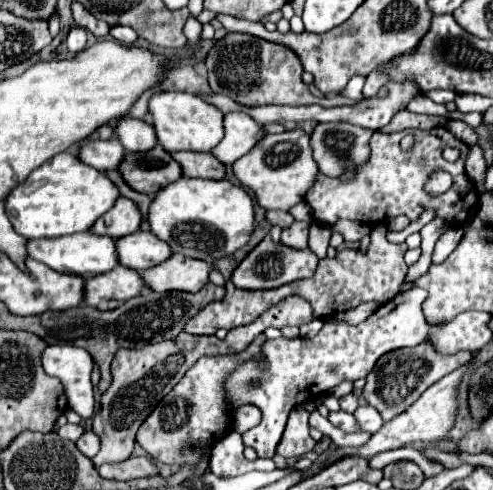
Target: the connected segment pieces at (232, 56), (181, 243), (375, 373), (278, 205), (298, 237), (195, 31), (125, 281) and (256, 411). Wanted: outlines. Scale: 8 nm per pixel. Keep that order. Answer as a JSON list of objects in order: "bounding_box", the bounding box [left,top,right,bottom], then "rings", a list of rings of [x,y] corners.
[{"bounding_box":[207,33,317,107],"rings":[[[229,33],[219,39],[207,55],[209,85],[215,93],[231,97],[245,107],[263,105],[313,105],[317,99],[311,95],[309,85],[303,83],[303,65],[299,57],[285,45],[257,39],[253,35]]]},{"bounding_box":[147,177,255,261],"rings":[[[181,177],[153,197],[147,219],[151,231],[167,241],[173,253],[203,261],[233,255],[249,243],[255,231],[255,207],[251,195],[241,185],[227,179],[211,181]]]},{"bounding_box":[363,343,473,421],"rings":[[[421,343],[415,347],[395,349],[379,357],[375,367],[369,371],[369,375],[365,377],[367,383],[363,387],[363,397],[371,407],[375,407],[381,413],[383,421],[391,421],[393,417],[409,409],[423,395],[425,389],[429,389],[433,383],[443,379],[453,369],[465,365],[471,359],[471,355],[473,355],[471,351],[459,351],[453,355],[445,355],[445,353],[439,353],[433,347],[433,343]]]},{"bounding_box":[233,129,319,211],"rings":[[[293,129],[285,131],[279,135],[265,135],[259,145],[255,145],[245,157],[237,159],[233,163],[235,177],[255,191],[259,205],[263,205],[267,211],[269,209],[281,209],[289,211],[297,203],[301,203],[307,195],[307,191],[313,187],[319,167],[313,159],[313,149],[311,149],[311,135],[305,133],[303,129]]]},{"bounding_box":[281,221,309,249],"rings":[[[295,221],[291,227],[283,229],[281,243],[291,249],[307,249],[307,237],[309,237],[309,223]]]},{"bounding_box":[183,17,201,47],"rings":[[[189,17],[187,23],[185,23],[185,29],[183,29],[185,37],[187,37],[187,47],[193,47],[199,43],[201,39],[201,31],[199,31],[199,21],[195,17]]]},{"bounding_box":[85,265,149,307],"rings":[[[117,265],[113,273],[101,273],[101,277],[91,277],[85,281],[85,305],[95,307],[103,299],[129,301],[143,289],[149,287],[139,271]]]},{"bounding_box":[235,403,261,433],"rings":[[[245,403],[235,411],[235,429],[239,433],[243,433],[245,429],[255,427],[261,421],[261,409],[257,405]]]}]

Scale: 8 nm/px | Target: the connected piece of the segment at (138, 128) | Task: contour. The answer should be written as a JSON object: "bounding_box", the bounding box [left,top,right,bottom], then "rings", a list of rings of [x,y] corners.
{"bounding_box":[117,119,157,151],"rings":[[[121,119],[117,123],[117,137],[127,151],[149,151],[157,145],[157,133],[151,123],[141,119]]]}

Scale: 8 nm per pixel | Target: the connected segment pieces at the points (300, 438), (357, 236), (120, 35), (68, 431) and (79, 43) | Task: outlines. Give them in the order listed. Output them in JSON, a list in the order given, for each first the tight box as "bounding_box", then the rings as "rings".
[{"bounding_box":[277,405,315,459],"rings":[[[297,405],[289,413],[285,433],[281,437],[281,443],[277,445],[277,455],[285,459],[299,459],[315,447],[315,439],[309,435],[307,419],[309,419],[309,413],[301,405]]]},{"bounding_box":[331,221,371,243],"rings":[[[339,221],[337,225],[331,227],[333,233],[341,233],[345,243],[357,243],[361,241],[365,235],[371,233],[371,229],[367,225],[361,225],[359,221]]]},{"bounding_box":[109,25,137,45],"rings":[[[113,25],[111,31],[109,31],[109,35],[111,35],[115,41],[123,43],[123,45],[133,45],[135,39],[137,39],[137,33],[135,33],[131,27],[121,27],[121,25]]]},{"bounding_box":[57,423,83,441],"rings":[[[67,423],[67,425],[63,425],[63,427],[57,429],[57,435],[59,435],[61,439],[77,441],[77,439],[83,435],[83,429],[81,429],[81,425],[71,425],[71,423]]]},{"bounding_box":[67,27,87,53],"rings":[[[73,27],[67,35],[67,47],[69,47],[69,53],[79,53],[85,49],[85,41],[87,41],[87,35],[81,27]]]}]

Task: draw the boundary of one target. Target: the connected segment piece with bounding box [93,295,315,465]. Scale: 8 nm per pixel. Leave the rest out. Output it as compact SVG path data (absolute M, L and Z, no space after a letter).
M293 295L293 297L287 297L285 301L279 301L271 309L267 309L257 321L229 331L223 341L219 341L217 337L199 337L191 333L179 333L177 339L161 341L161 345L145 345L145 349L119 349L117 357L111 363L113 383L101 395L101 409L93 415L93 433L97 433L101 439L101 449L93 457L93 463L103 465L103 463L117 463L117 461L129 459L135 447L135 433L141 427L141 423L151 415L157 403L181 381L187 369L197 363L199 357L241 353L245 347L251 345L251 341L259 333L263 333L269 327L277 327L277 329L299 327L313 319L315 315L313 315L311 303L299 295Z

